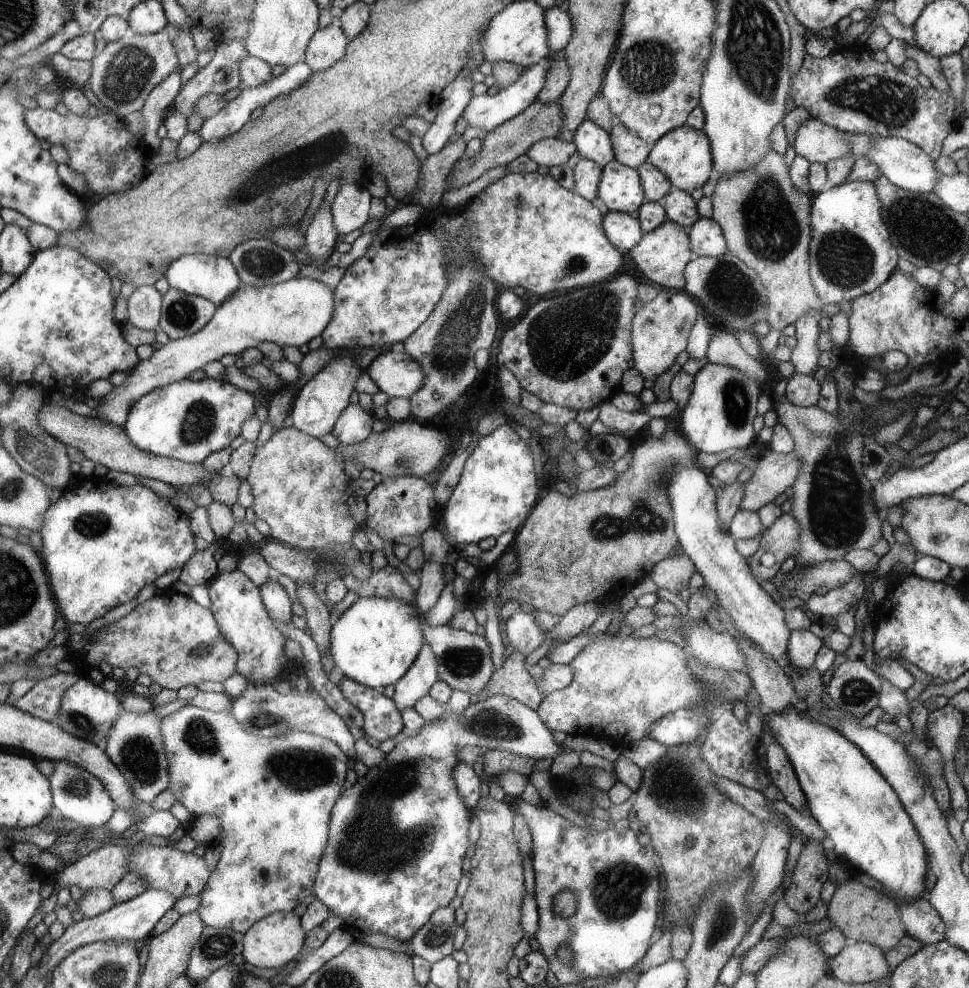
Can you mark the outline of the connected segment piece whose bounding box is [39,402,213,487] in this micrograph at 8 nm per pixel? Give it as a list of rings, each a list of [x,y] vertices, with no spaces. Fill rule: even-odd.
[[[44,402],[39,413],[39,422],[44,431],[54,435],[59,442],[75,447],[96,464],[103,465],[108,471],[128,473],[144,479],[163,481],[172,487],[190,487],[202,485],[213,478],[213,475],[201,464],[184,463],[177,459],[160,457],[139,450],[126,434],[122,427],[113,426],[111,423],[101,422],[98,418],[84,417],[72,413],[66,407]]]

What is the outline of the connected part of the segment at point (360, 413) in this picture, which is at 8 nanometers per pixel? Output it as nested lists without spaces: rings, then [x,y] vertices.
[[[350,404],[337,419],[330,432],[340,444],[363,442],[372,433],[372,410],[366,411],[359,404]]]

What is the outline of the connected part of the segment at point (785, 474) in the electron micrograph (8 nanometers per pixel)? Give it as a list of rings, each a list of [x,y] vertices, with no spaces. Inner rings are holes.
[[[768,447],[760,450],[758,464],[754,468],[752,478],[743,484],[743,498],[739,507],[740,511],[757,512],[763,506],[772,503],[777,496],[780,496],[788,487],[792,487],[801,468],[799,459],[795,452],[776,453]]]

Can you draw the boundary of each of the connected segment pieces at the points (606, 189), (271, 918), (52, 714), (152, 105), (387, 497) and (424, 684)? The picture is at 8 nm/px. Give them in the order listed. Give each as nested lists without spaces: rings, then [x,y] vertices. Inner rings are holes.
[[[612,160],[603,169],[599,198],[606,203],[608,211],[625,214],[638,213],[646,202],[642,177],[636,169]]]
[[[293,912],[270,914],[244,933],[241,954],[246,963],[255,965],[256,968],[282,969],[304,948],[304,932],[300,918]]]
[[[58,672],[51,678],[38,681],[13,705],[19,707],[24,713],[34,715],[35,718],[54,723],[61,710],[64,694],[77,683],[76,672],[73,674]]]
[[[176,70],[170,74],[163,82],[155,87],[148,102],[146,102],[139,114],[143,119],[143,138],[152,146],[153,150],[158,149],[161,144],[161,139],[157,136],[158,128],[163,124],[166,114],[173,106],[174,100],[179,96],[180,90],[183,88],[181,83],[181,70]]]
[[[383,478],[364,500],[367,503],[367,518],[364,524],[374,529],[381,539],[393,542],[394,538],[399,536],[421,536],[433,526],[439,511],[434,501],[433,486],[424,478]]]
[[[425,643],[402,680],[396,684],[396,692],[391,700],[400,709],[412,707],[429,694],[430,688],[438,680],[436,657],[432,648]]]

